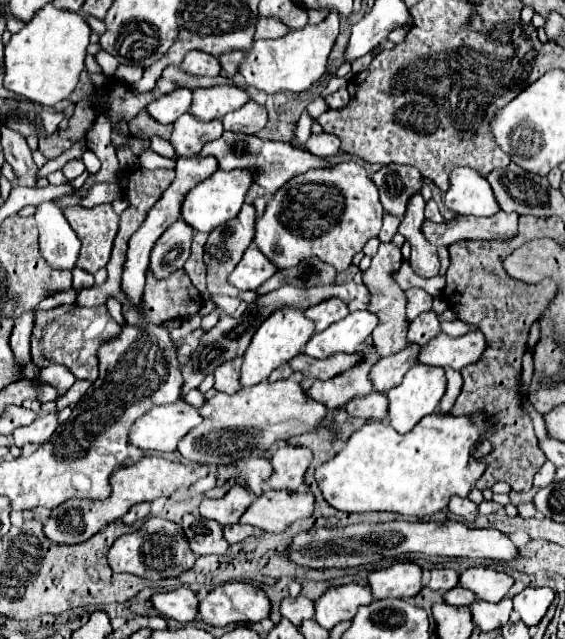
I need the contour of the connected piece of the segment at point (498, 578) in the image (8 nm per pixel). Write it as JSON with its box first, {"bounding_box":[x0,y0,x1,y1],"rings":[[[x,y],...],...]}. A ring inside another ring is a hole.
{"bounding_box":[458,567,514,603],"rings":[[[470,567],[460,575],[458,585],[474,591],[476,597],[482,601],[498,603],[510,591],[510,587],[514,585],[514,579],[506,573],[492,571],[486,567]]]}

